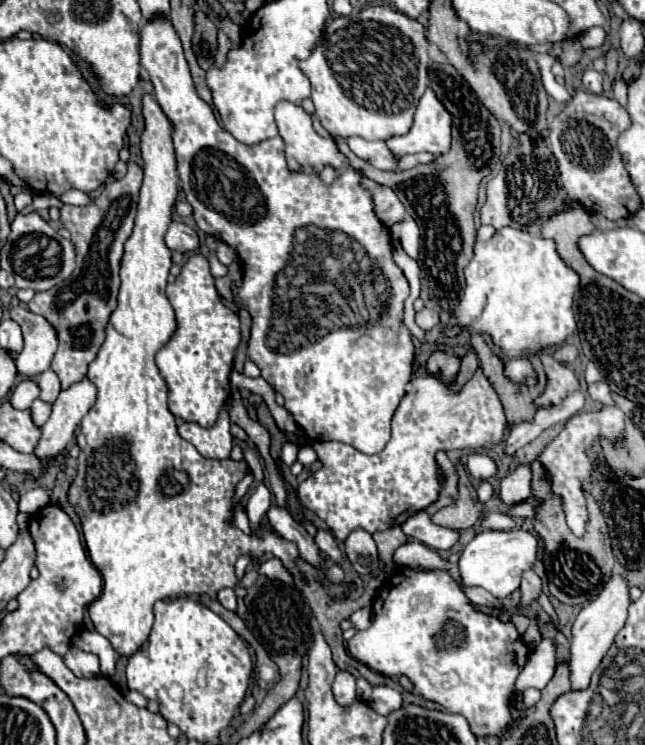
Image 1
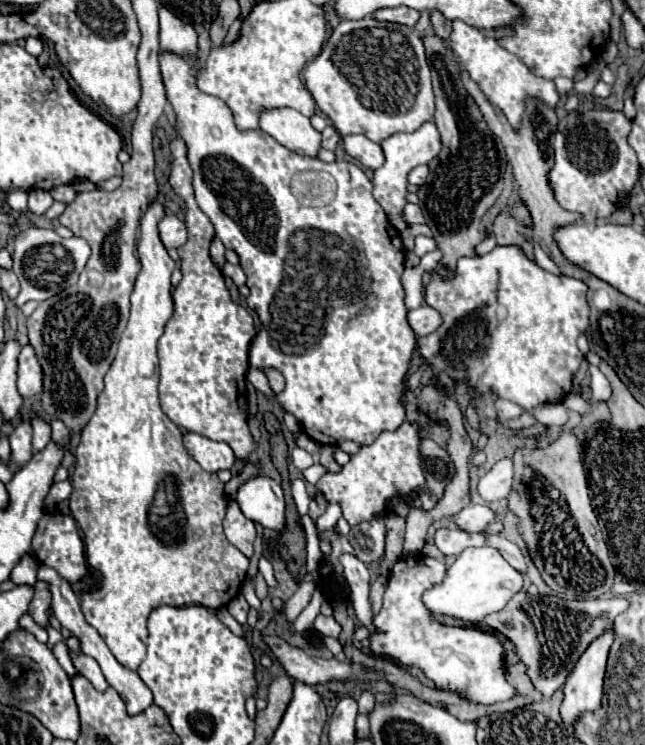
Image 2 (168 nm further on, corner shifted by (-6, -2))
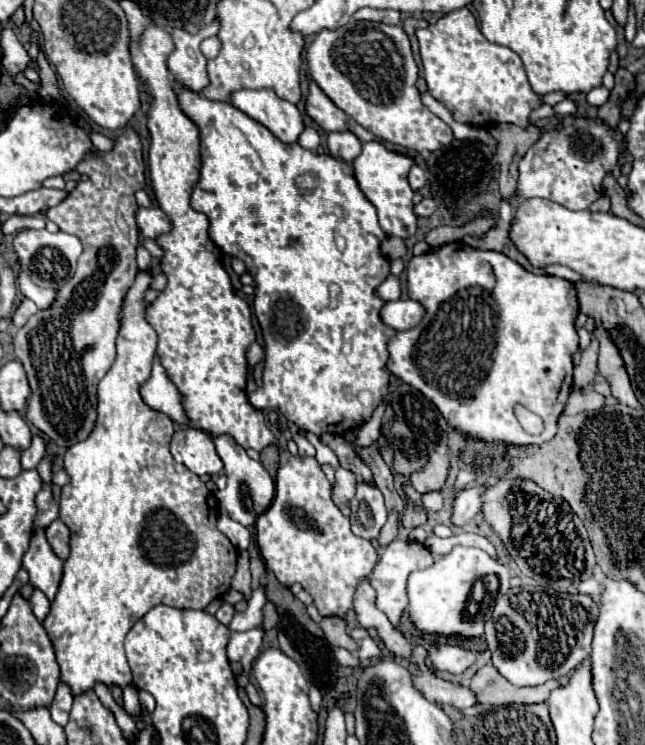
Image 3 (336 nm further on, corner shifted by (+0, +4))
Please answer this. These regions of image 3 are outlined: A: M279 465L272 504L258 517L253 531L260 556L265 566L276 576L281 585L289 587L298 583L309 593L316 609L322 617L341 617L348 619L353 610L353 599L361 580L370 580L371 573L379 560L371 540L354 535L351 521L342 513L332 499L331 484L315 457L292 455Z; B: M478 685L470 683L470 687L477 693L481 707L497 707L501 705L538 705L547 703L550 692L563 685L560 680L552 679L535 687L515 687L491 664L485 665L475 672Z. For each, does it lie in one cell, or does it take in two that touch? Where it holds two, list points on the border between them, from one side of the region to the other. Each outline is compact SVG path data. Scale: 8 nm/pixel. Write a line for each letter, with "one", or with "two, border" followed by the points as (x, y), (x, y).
A: one
B: one

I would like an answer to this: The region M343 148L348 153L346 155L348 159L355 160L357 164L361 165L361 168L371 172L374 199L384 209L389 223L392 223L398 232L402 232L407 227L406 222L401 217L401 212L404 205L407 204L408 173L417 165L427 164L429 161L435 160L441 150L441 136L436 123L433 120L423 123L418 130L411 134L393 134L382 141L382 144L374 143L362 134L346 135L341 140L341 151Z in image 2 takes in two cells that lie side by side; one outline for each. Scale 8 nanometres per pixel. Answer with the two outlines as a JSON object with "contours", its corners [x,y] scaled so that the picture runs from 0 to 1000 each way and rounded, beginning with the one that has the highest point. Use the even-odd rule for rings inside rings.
{"contours":[[[[668,161],[656,165],[642,179],[614,179],[606,184],[600,184],[592,189],[591,201],[595,204],[597,219],[592,224],[575,230],[580,267],[595,281],[603,299],[608,299],[608,303],[614,305],[617,311],[623,311],[631,305],[629,298],[622,291],[622,285],[626,275],[631,274],[633,232],[647,221],[662,220],[678,212],[684,201],[682,177],[678,174],[676,165]]],[[[561,180],[536,181],[529,188],[527,200],[540,205],[536,211],[550,215],[560,226],[575,231],[583,226],[592,224],[597,219],[595,204],[591,201],[591,193],[574,189],[571,184]]]]}

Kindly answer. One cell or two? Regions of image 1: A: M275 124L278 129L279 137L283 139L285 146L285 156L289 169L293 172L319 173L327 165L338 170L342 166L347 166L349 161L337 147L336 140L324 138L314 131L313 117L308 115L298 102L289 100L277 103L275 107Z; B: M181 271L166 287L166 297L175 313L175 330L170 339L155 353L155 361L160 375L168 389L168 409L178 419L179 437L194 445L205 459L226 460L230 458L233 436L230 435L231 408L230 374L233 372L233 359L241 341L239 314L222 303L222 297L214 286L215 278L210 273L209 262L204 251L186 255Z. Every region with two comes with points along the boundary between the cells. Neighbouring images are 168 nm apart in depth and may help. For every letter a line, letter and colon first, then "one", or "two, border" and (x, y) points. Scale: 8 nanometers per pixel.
A: one
B: two, border (229, 400), (218, 413), (215, 422), (209, 427), (201, 426), (191, 421), (178, 421)

